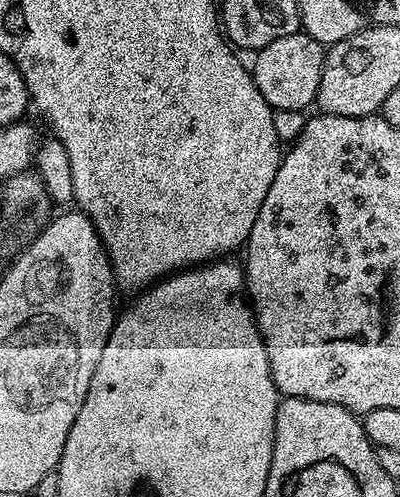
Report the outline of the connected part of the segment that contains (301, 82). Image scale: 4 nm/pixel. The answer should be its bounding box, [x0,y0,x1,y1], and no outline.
[252,29,326,112]

